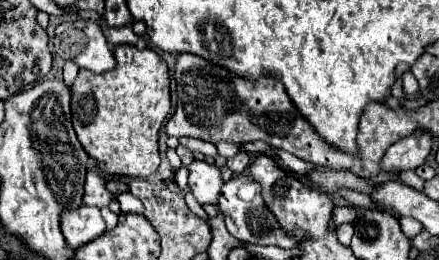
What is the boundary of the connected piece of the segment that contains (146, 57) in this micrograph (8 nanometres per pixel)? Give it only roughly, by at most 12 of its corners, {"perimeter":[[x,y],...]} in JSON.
{"perimeter":[[120,44],[80,70],[72,126],[104,174],[148,178],[168,66]]}

